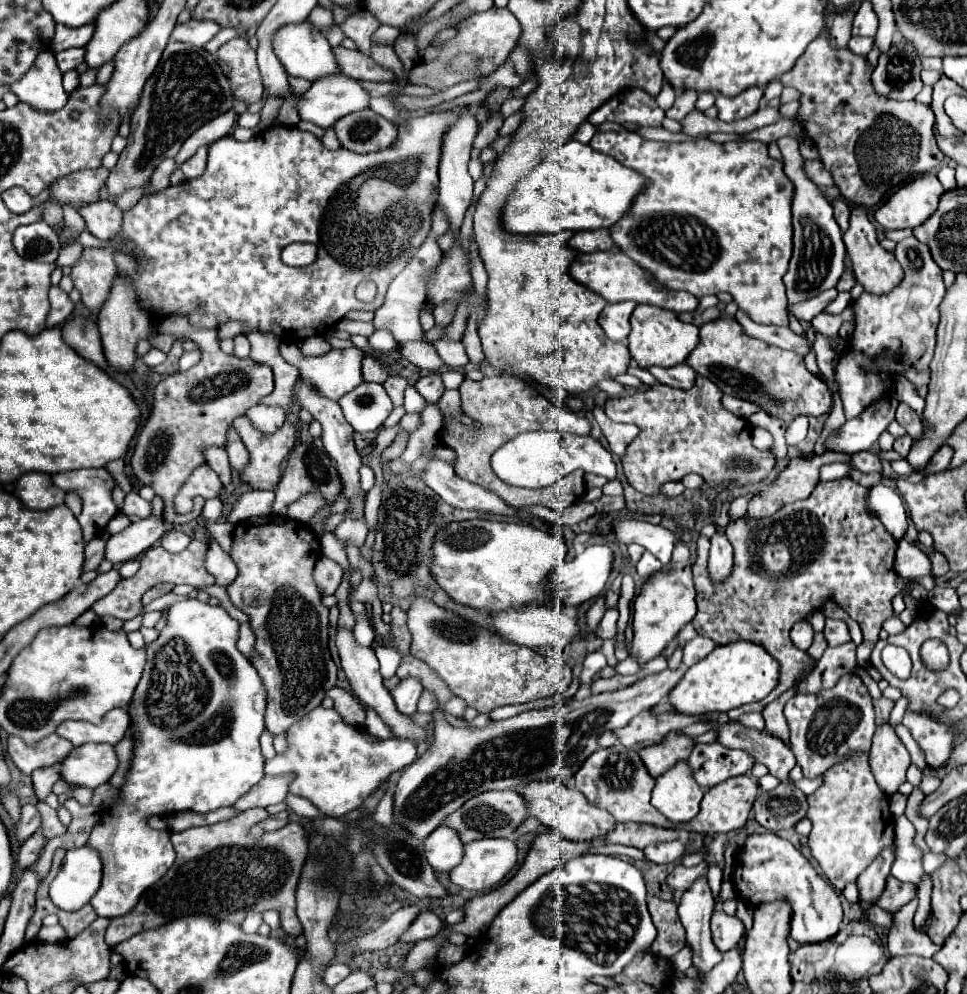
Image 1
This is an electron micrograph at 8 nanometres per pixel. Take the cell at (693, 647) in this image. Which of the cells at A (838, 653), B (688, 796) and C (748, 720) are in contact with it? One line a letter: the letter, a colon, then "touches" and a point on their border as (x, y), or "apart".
A: apart
B: apart
C: apart

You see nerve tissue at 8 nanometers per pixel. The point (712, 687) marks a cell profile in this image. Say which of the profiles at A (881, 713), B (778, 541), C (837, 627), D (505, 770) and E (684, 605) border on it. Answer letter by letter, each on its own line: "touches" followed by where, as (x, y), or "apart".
A: apart
B: touches (770, 656)
C: apart
D: touches (675, 684)
E: apart

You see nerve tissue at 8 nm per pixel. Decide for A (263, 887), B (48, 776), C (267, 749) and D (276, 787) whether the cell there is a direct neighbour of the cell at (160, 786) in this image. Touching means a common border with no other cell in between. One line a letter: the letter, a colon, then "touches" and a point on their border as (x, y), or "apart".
A: touches (155, 882)
B: apart
C: touches (260, 747)
D: touches (248, 790)

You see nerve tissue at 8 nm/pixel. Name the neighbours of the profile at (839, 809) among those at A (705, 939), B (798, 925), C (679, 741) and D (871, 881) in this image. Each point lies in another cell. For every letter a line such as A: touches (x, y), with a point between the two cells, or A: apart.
A: apart
B: touches (828, 881)
C: apart
D: touches (872, 861)

